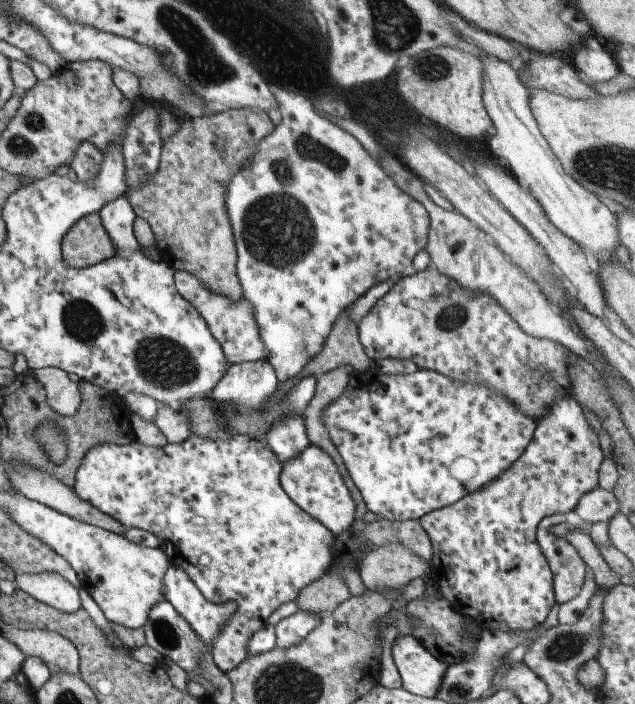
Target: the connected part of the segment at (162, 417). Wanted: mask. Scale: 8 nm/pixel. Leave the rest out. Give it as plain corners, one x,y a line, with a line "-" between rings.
180,402
169,405
158,405
154,425
161,431
169,444
181,444
190,437
188,420
178,408

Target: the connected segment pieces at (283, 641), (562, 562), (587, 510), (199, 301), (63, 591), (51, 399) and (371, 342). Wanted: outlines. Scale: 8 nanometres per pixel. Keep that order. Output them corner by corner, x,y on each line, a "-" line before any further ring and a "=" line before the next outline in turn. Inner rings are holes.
299,609
274,626
277,648
289,648
300,643
315,628
321,618
317,613
=
564,513
543,517
535,531
536,543
544,554
552,574
554,599
560,604
579,594
586,566
567,540
549,531
550,526
564,520
=
597,486
581,495
572,511
587,525
592,525
594,522
607,522
618,511
618,502
612,491
=
182,270
174,271
174,285
178,294
191,303
202,316
209,332
220,344
224,357
231,365
265,360
266,348
258,335
252,304
248,303
247,299
232,301
225,295
210,291
210,288
204,287
204,284
196,279
196,276
=
50,572
16,574
13,586
61,612
75,612
80,607
78,590
60,574
=
41,367
31,370
41,383
47,404
60,415
72,415
80,405
79,382
73,382
69,374
57,367
=
427,266
412,275
403,274
359,322
358,341
371,359
399,358
413,362
417,369
427,369
462,383
474,382
508,397
526,417
538,420
558,397
570,394
570,380
566,365
572,354
562,344
549,339
533,338
525,334
505,309
487,293
472,293
460,287
451,277

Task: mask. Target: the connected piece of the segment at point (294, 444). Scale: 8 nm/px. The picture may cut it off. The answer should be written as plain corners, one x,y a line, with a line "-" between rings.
285,415
284,419
273,421
264,439
282,464
309,444
304,419
297,415

